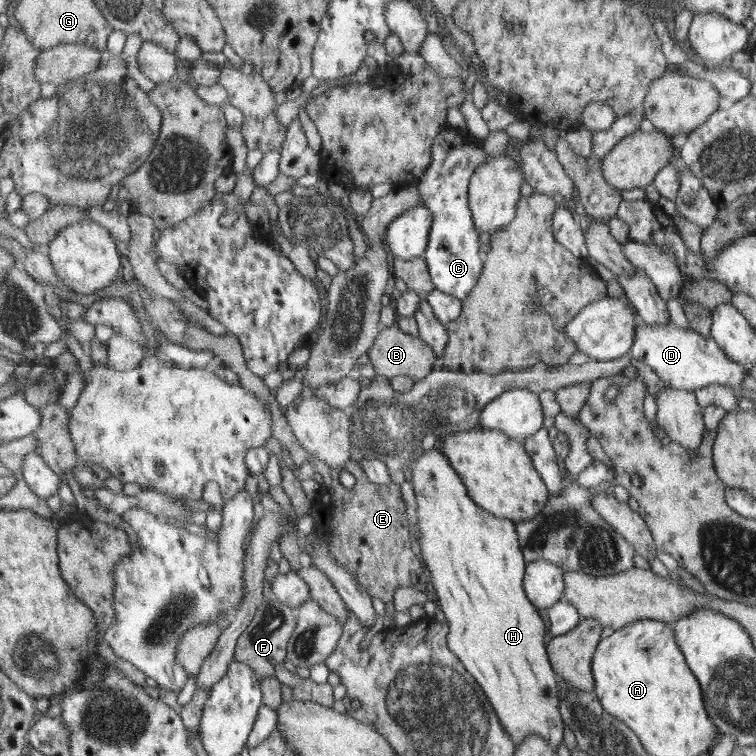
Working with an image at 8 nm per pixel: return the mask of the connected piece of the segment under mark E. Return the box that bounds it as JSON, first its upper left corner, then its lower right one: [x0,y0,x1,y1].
[310,460,431,603]

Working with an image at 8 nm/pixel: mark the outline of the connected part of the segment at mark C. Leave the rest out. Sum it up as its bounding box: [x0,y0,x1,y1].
[417,125,488,300]

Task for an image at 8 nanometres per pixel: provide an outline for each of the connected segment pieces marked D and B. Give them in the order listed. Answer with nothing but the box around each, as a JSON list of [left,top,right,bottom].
[[629,324,747,393],[369,324,442,382]]

